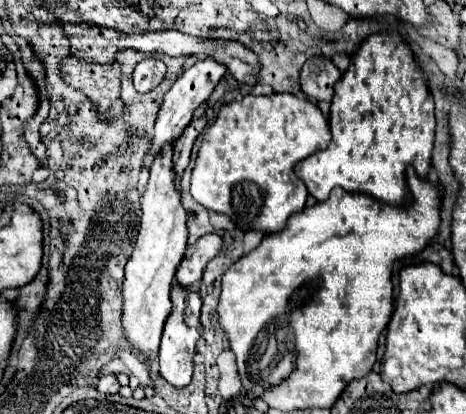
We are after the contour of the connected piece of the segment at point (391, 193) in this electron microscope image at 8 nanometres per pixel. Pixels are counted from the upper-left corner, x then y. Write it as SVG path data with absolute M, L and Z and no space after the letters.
M396 31L374 33L352 55L350 67L334 85L334 97L330 105L330 145L300 161L294 171L306 183L308 193L318 201L328 199L330 187L342 187L344 191L368 193L380 201L402 205L410 199L404 177L406 167L412 165L418 177L428 177L434 147L434 125L434 99L426 85L422 67L414 61L412 49Z

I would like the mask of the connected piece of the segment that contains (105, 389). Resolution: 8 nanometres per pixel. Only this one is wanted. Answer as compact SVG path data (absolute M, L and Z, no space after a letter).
M104 375L104 377L100 377L96 389L98 389L100 393L118 393L120 383L118 383L116 375Z

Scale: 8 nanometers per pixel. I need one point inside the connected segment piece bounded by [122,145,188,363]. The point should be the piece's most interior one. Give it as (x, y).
(162, 239)

